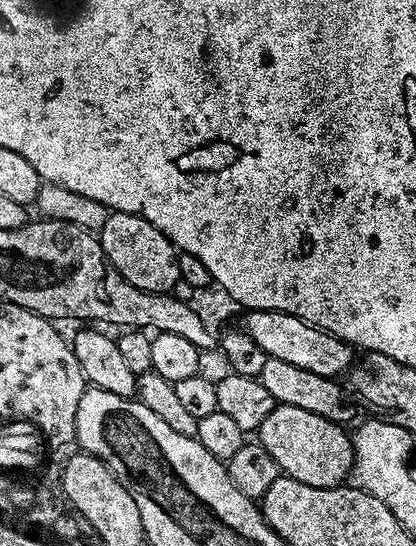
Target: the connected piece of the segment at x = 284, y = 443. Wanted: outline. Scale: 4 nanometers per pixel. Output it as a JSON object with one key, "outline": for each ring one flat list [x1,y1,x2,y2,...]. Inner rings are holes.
{"outline":[[281,403,275,406,273,413,269,413,269,417,265,417,265,421,261,421,257,442,263,446,265,453,269,453,269,457,273,457,273,461,277,461,282,474,305,481,305,485,337,487,350,476,355,460,351,435,343,430,340,424,317,417,317,413]]}

